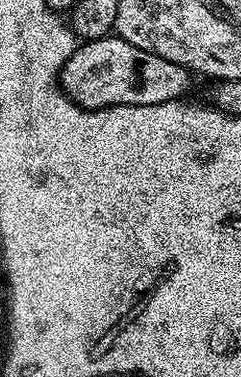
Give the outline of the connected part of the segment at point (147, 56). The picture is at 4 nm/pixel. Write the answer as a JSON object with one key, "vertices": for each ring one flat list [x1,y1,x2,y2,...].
{"vertices":[[114,33,105,36,104,39,91,39,78,45,78,47,71,53,69,60,63,65,59,86,74,103,78,103,79,106,85,107,89,111,98,111,104,107,118,107,119,105,159,105,160,103,171,103,184,100,186,96,188,96,185,94,189,91,189,79,191,80,191,73,183,65,175,65,175,61,167,61,163,57,156,55,156,53,147,53,147,49,135,49,135,45,123,41,116,35,116,33]]}

